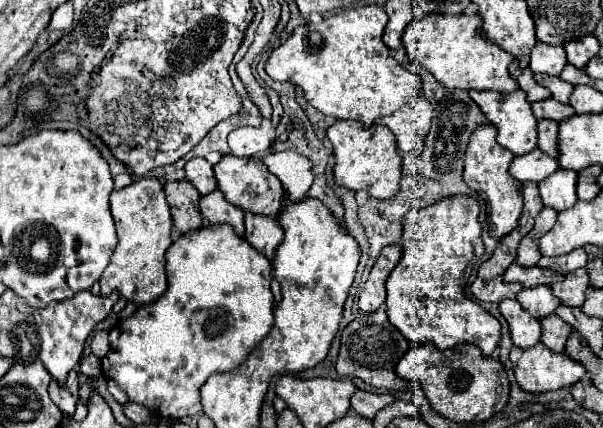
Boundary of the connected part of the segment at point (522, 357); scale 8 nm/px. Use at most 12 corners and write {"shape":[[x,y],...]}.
{"shape":[[543,343],[513,347],[519,387],[531,393],[571,387],[587,369]]}

